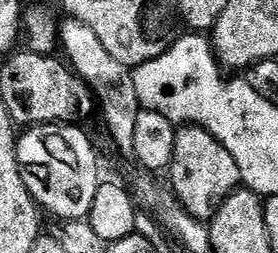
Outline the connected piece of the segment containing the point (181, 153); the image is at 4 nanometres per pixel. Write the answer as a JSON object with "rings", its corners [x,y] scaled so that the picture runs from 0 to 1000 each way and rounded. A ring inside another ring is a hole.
{"rings":[[[658,494],[626,534],[633,585],[619,601],[608,747],[640,798],[698,862],[752,881],[777,854],[777,838],[835,775],[842,755],[871,735],[863,660],[849,632],[835,632],[835,601],[777,553],[755,506],[709,494]]]}

